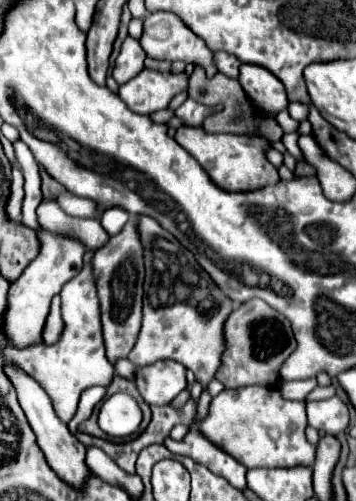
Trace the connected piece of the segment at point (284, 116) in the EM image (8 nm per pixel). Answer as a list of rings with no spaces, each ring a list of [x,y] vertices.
[[[282,109],[282,111],[276,115],[276,121],[278,121],[278,125],[280,125],[284,131],[296,131],[296,127],[298,127],[298,123],[288,115],[288,109]]]

